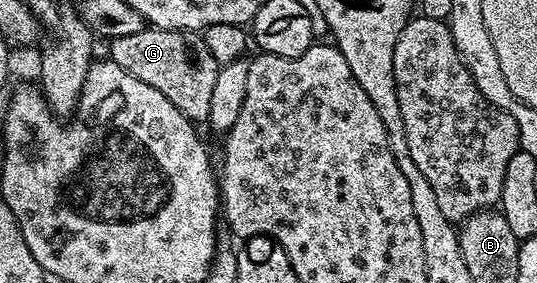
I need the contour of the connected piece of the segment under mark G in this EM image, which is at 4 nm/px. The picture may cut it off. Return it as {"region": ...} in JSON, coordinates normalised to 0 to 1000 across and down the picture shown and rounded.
{"region":[[[268,95],[248,124],[207,131],[203,208],[240,265],[292,307],[315,364],[322,364],[359,435],[385,428],[397,339],[397,307],[404,293],[408,219],[397,208],[389,166],[382,166],[369,113],[345,102],[292,102]]]}

